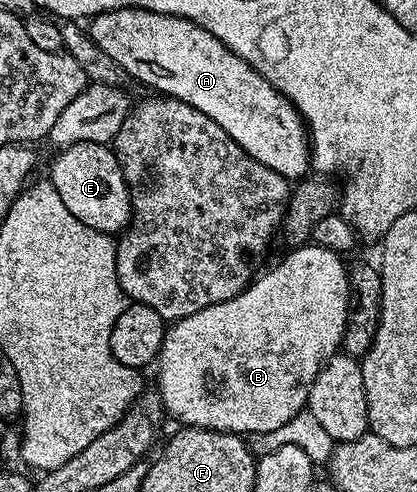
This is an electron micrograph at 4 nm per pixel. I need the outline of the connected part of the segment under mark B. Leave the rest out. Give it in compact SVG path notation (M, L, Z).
M304 244L294 247L292 252L287 252L283 259L272 268L268 274L263 274L254 279L233 300L225 300L221 304L213 304L209 308L201 308L201 312L193 312L193 316L178 318L164 329L163 343L159 349L157 367L159 366L159 385L157 391L162 402L162 409L172 414L183 426L196 426L206 430L220 430L226 434L240 436L254 436L273 432L281 428L281 424L289 424L293 416L297 416L307 405L307 393L321 368L330 358L340 353L343 345L343 333L347 323L347 308L351 295L351 286L347 284L348 267L343 266L344 259L329 248L321 248L314 244Z

